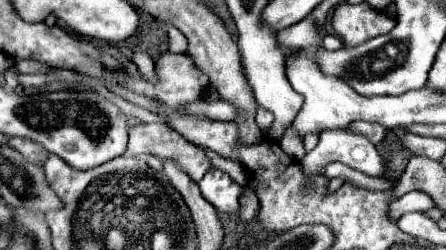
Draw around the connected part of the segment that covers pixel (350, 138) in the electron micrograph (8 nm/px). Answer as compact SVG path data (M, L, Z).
M347 128L321 132L317 148L307 152L299 164L305 176L317 178L323 176L325 166L331 162L343 162L369 176L379 176L385 164L377 148L365 136L347 132Z

